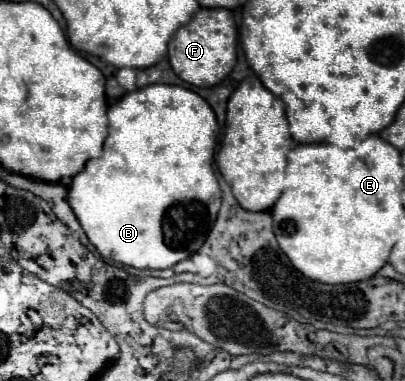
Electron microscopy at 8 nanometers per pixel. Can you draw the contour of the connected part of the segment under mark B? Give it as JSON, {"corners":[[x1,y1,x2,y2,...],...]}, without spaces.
{"corners":[[150,84,114,102,108,110,108,136,102,156,86,162,84,170,72,178,68,192,68,204,100,256,140,270,166,270,196,254,221,206,215,172,220,172,216,156,222,140,224,128,219,126,214,110,188,88]]}

